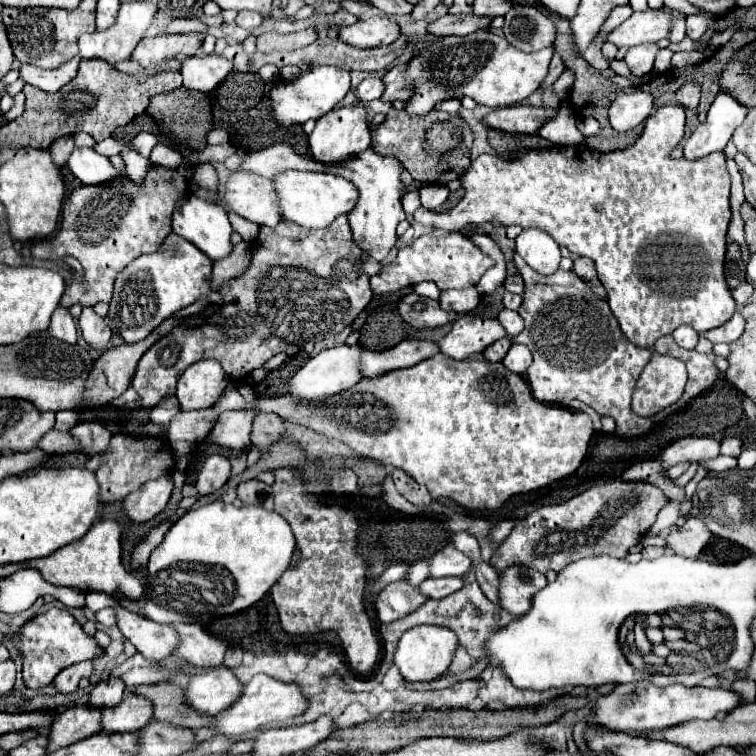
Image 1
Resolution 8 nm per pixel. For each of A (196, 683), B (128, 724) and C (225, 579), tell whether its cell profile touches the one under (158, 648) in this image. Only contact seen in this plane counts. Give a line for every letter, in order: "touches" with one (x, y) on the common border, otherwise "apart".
A: apart
B: apart
C: touches (154, 620)

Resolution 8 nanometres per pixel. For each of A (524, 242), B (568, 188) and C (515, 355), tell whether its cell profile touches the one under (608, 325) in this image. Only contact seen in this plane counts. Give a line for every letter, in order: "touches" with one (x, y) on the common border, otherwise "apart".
A: touches (532, 268)
B: touches (624, 333)
C: touches (528, 350)

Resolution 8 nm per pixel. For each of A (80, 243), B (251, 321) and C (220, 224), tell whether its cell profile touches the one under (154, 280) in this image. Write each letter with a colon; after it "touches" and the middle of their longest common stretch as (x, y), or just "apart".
A: touches (133, 260)
B: touches (222, 297)
C: touches (194, 245)

